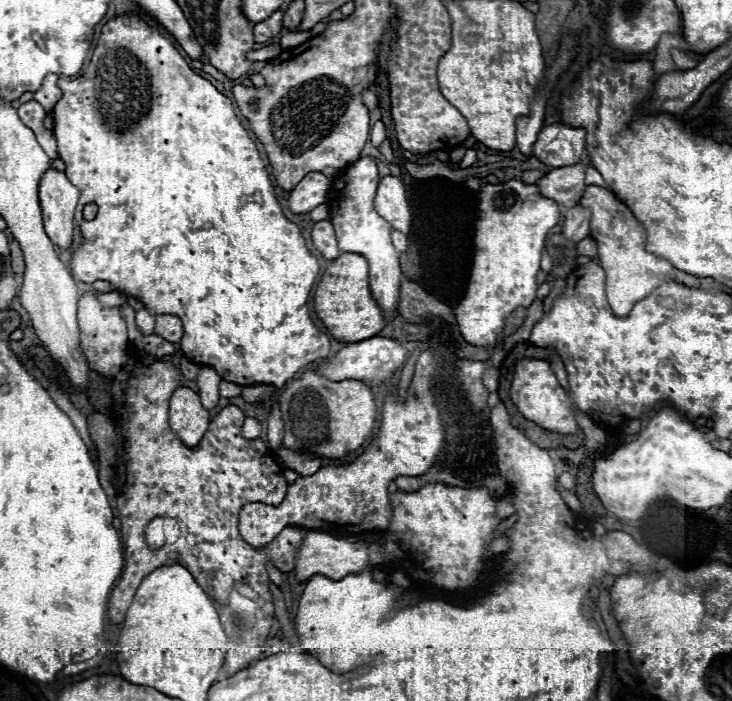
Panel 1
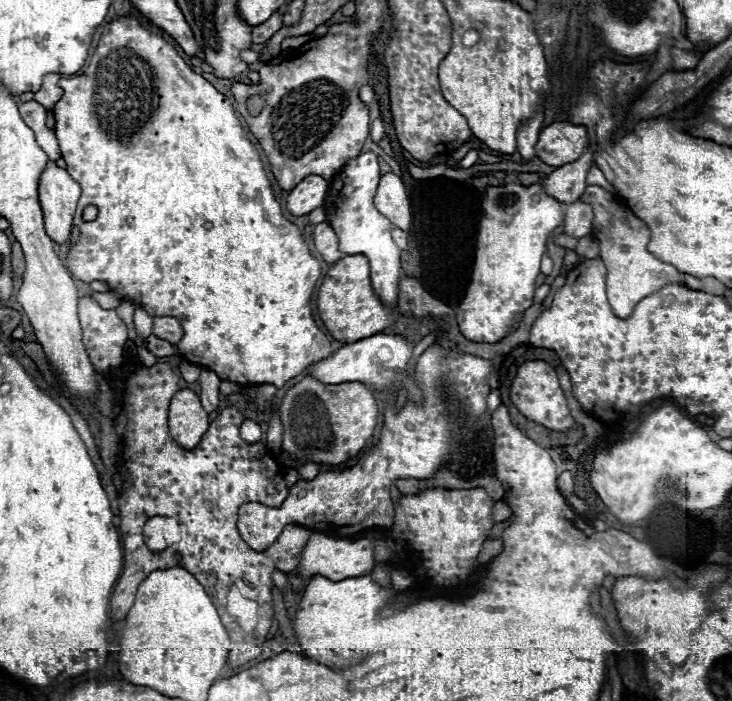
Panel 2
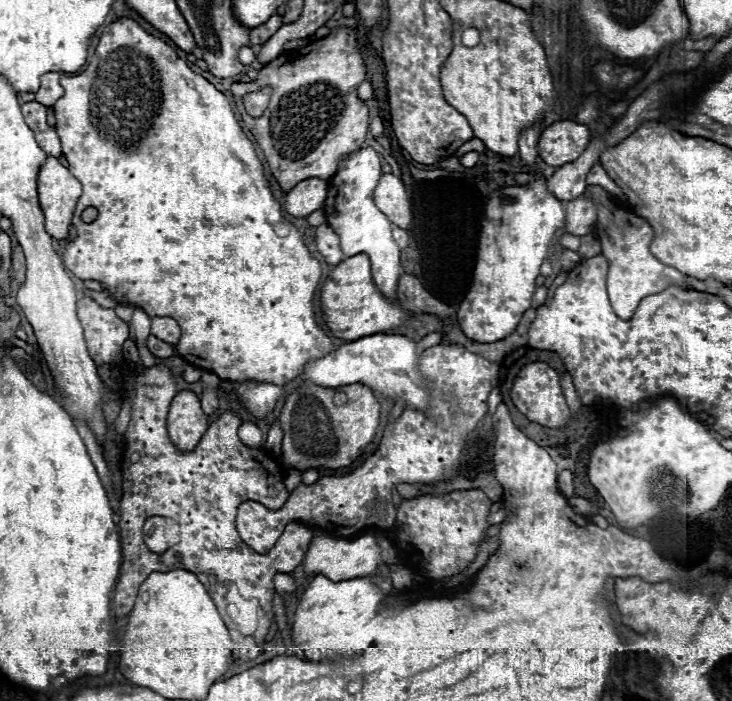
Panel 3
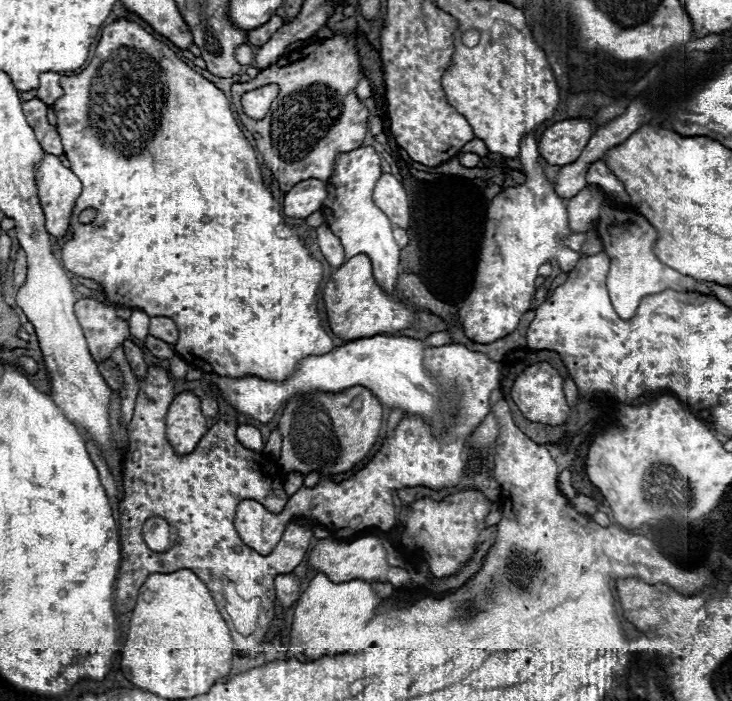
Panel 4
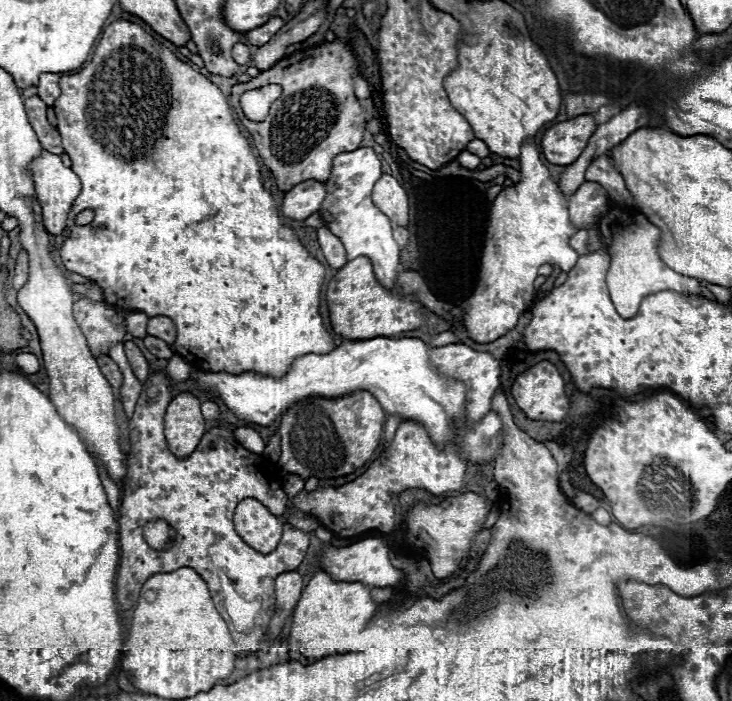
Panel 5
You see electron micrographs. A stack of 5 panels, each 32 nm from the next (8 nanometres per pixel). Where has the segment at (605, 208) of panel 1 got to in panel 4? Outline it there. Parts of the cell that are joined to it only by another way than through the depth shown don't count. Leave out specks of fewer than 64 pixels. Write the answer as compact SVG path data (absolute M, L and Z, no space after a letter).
M604 198L604 204L602 204L602 210L600 210L600 216L598 216L598 222L596 222L596 230L598 230L598 236L604 244L604 252L606 256L610 258L610 272L608 272L608 292L610 292L610 300L612 300L612 306L616 310L616 314L624 320L630 320L634 314L636 314L636 308L640 304L640 300L644 296L650 296L650 294L658 294L662 290L668 290L668 288L674 288L674 290L680 290L680 292L696 292L696 280L690 278L690 276L684 276L680 272L676 272L674 268L662 264L654 252L652 252L652 246L656 242L656 230L648 224L648 220L636 212L630 212L630 210L624 210L624 208L618 208L614 206L608 198Z

